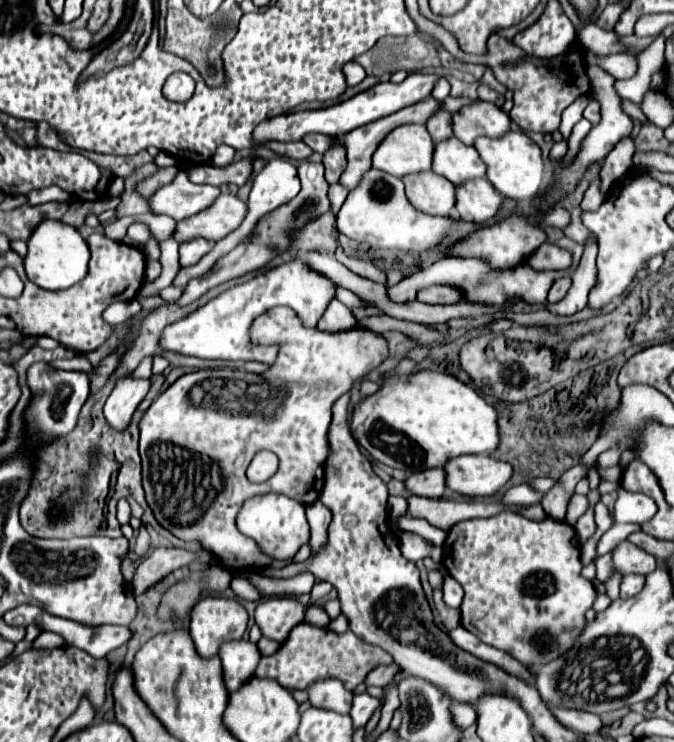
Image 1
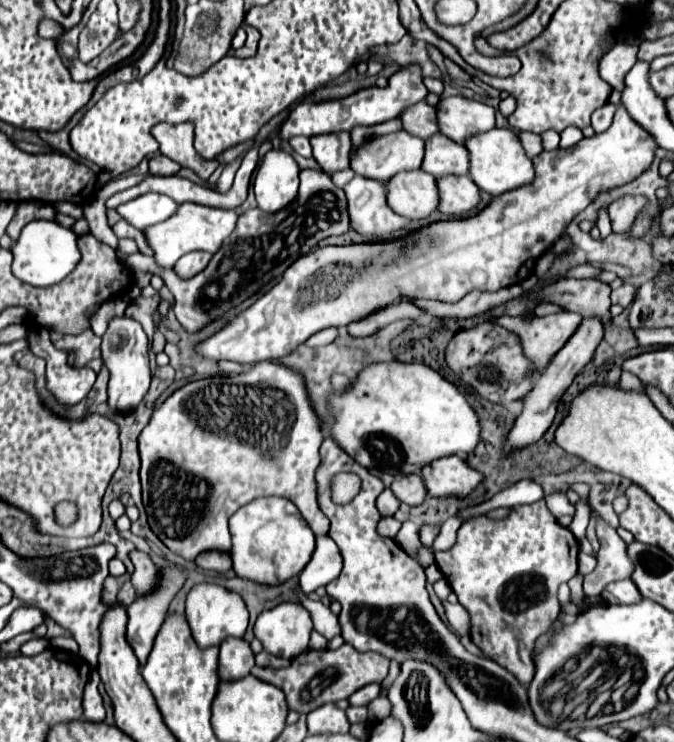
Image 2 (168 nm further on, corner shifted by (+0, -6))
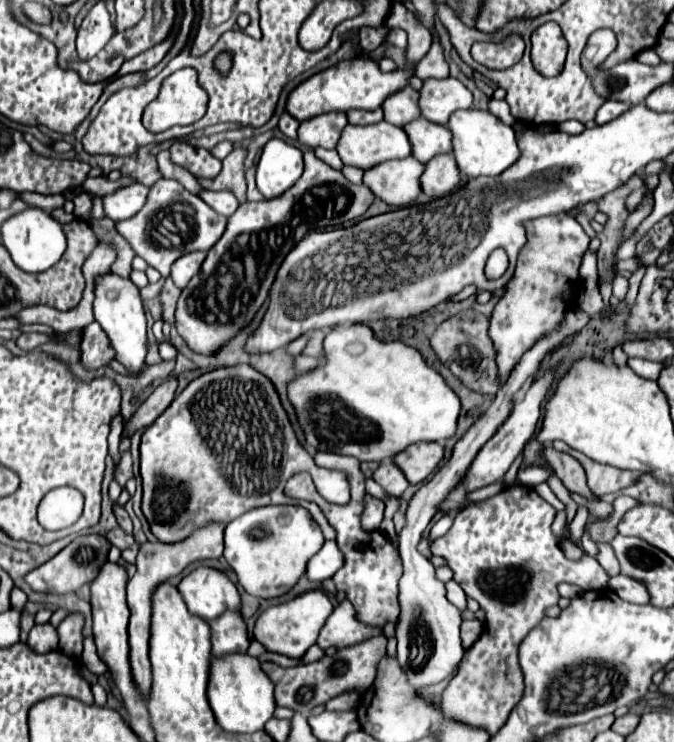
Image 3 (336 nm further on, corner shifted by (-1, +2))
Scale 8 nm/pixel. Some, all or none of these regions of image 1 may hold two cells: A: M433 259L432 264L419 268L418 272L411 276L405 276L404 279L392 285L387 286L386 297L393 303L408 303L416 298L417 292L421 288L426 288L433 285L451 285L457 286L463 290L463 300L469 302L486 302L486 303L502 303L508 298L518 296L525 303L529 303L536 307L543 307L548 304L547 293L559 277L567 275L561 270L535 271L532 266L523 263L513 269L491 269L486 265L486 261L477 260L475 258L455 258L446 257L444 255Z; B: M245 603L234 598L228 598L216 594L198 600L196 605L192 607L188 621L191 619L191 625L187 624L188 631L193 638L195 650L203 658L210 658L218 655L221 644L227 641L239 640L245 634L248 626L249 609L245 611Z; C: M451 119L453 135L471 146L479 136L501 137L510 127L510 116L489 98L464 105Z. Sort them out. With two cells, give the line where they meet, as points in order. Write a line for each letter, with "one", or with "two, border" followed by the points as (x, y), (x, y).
A: one
B: one
C: one

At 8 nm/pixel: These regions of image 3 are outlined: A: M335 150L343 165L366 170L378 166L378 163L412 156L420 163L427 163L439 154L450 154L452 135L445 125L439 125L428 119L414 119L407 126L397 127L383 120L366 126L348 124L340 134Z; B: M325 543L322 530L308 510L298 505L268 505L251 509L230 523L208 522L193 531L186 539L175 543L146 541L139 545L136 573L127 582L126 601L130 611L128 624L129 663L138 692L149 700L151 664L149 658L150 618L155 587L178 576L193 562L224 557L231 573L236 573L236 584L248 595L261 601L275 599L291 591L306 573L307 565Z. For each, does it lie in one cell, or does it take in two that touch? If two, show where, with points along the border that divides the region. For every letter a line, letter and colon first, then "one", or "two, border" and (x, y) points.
A: two, border (403, 127), (402, 130), (410, 144), (411, 155)
B: two, border (225, 524), (222, 533), (223, 556)

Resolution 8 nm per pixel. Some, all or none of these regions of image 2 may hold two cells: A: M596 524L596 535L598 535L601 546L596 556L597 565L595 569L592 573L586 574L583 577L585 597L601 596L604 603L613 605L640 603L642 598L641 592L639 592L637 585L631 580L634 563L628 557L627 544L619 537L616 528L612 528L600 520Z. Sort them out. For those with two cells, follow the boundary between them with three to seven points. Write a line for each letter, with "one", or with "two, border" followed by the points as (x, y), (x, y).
A: two, border (630, 578), (625, 577), (610, 582), (602, 590), (601, 595)

